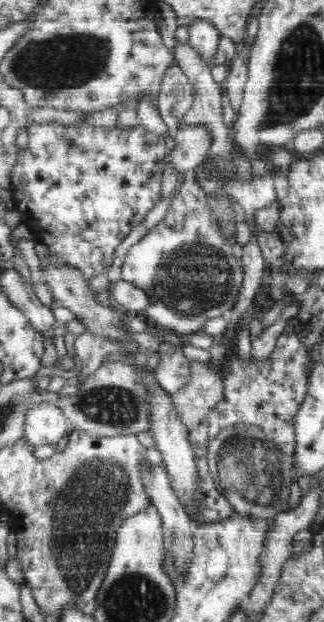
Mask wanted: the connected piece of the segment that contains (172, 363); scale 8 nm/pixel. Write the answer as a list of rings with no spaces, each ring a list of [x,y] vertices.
[[[167,340],[160,343],[161,360],[155,370],[158,383],[168,393],[178,392],[190,382],[191,362],[184,356],[183,348],[169,344]]]

